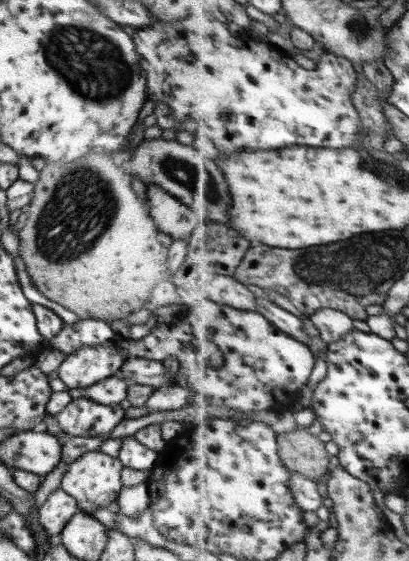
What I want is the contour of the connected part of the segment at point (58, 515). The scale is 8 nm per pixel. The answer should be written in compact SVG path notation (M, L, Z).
M60 488L53 490L38 508L41 526L47 531L47 534L55 537L77 512L79 510L75 499L65 494Z

